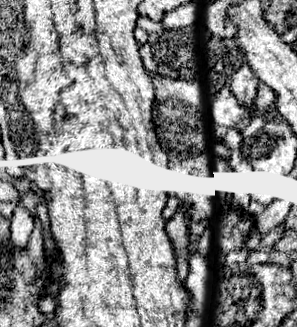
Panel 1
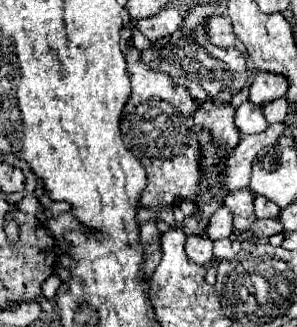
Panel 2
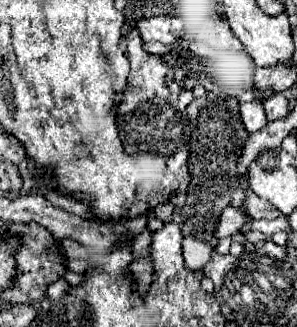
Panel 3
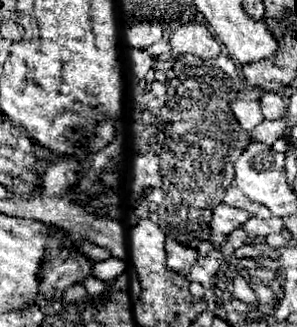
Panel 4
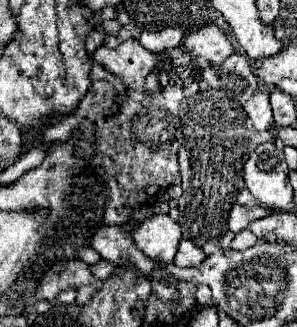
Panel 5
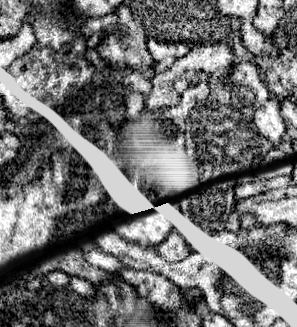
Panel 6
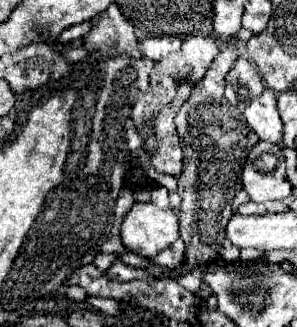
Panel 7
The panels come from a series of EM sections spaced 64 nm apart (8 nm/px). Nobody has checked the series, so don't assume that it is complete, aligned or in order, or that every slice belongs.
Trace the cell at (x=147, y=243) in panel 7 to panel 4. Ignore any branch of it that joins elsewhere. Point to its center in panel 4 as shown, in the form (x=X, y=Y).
(x=165, y=306)

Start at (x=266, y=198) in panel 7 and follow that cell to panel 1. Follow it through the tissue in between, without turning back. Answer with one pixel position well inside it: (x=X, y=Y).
(x=272, y=151)

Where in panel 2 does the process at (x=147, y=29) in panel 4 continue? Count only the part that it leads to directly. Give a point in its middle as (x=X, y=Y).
(x=159, y=27)

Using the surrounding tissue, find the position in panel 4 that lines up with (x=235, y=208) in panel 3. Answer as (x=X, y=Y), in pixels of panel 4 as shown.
(x=223, y=209)

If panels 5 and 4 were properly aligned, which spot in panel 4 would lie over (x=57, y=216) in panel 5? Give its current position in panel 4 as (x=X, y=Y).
(x=75, y=215)

